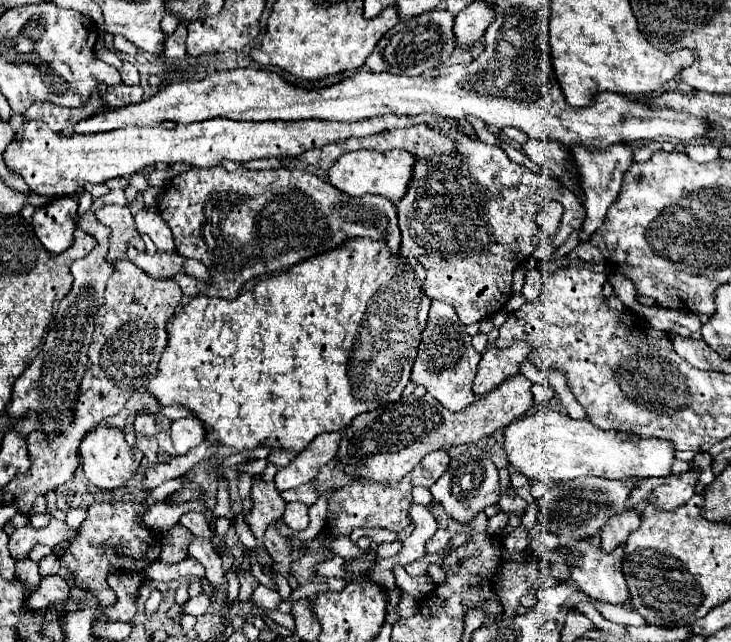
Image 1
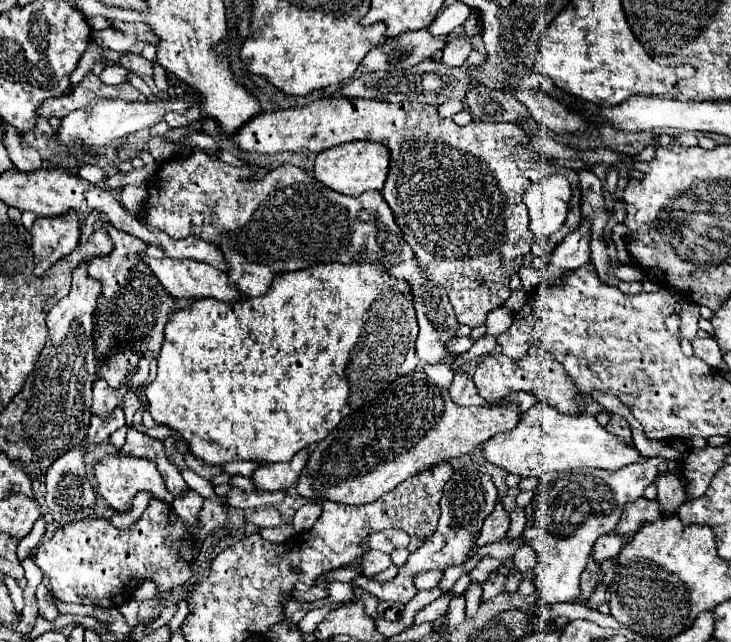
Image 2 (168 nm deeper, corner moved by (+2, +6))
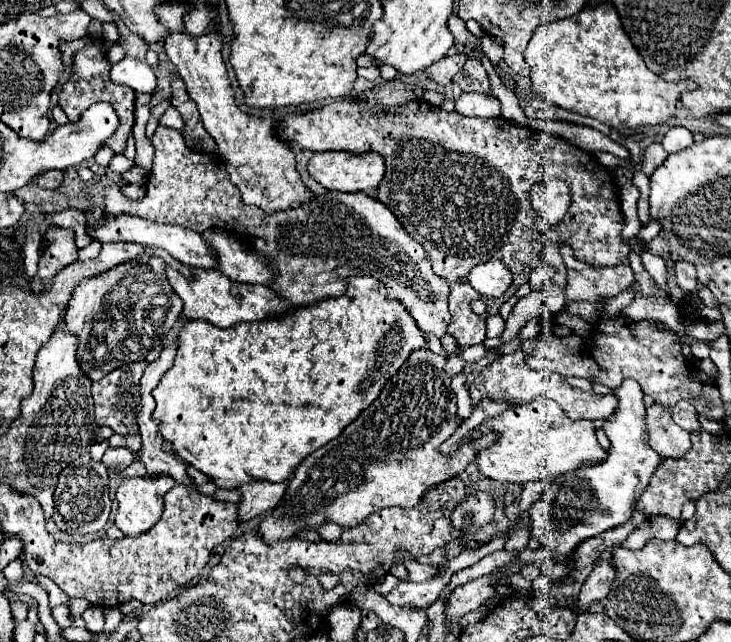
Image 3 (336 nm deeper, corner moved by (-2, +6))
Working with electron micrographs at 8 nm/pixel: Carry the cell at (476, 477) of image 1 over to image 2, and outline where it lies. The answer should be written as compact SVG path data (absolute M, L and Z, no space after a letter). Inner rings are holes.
M454 473L452 479L446 483L444 487L444 497L440 501L440 521L438 521L438 529L432 537L432 541L426 541L418 551L414 551L404 566L399 568L398 577L392 579L390 583L378 583L374 579L366 579L364 575L358 575L356 579L352 581L346 581L346 583L332 583L328 585L328 591L330 591L330 597L326 597L321 600L312 602L300 603L300 601L288 601L284 605L284 621L288 623L298 623L308 611L324 605L329 602L347 602L352 597L352 587L362 587L362 589L368 589L372 595L376 595L380 601L396 601L396 603L408 603L416 593L418 589L414 587L413 576L418 571L428 571L428 569L440 569L444 571L446 567L450 565L462 565L468 561L468 555L470 551L474 549L476 545L476 535L480 533L482 529L482 523L484 519L494 511L494 505L496 505L496 497L498 497L498 491L492 483L492 479L484 473Z

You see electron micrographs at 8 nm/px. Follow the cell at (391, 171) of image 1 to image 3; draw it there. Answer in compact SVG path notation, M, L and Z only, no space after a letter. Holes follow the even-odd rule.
M326 151L316 153L308 161L308 173L326 189L344 191L344 193L358 193L358 191L374 191L384 177L384 157L380 153L348 153L348 151Z

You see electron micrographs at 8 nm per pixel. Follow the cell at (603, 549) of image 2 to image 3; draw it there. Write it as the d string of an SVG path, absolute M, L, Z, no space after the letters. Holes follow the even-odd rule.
M598 561L580 589L578 609L586 611L594 601L602 601L608 595L614 577L616 577L616 571L614 571L612 563L610 561Z

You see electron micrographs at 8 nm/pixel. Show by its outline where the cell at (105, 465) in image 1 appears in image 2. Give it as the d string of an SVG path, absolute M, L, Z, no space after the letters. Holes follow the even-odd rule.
M116 453L114 457L104 457L96 467L94 467L96 479L100 483L100 493L108 501L108 505L118 511L118 513L128 513L132 509L132 499L140 491L152 493L156 499L174 499L172 493L166 489L166 483L162 475L158 473L158 467L154 461L144 459L144 457L128 457L122 453Z

